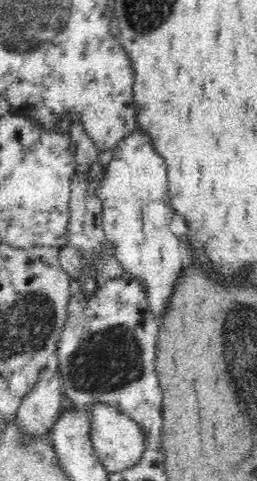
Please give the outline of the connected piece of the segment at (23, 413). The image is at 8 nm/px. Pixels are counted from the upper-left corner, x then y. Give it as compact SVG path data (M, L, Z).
M50 364L40 371L35 385L22 399L16 413L16 419L25 436L49 436L62 412L61 397L61 379L55 372L55 367Z

